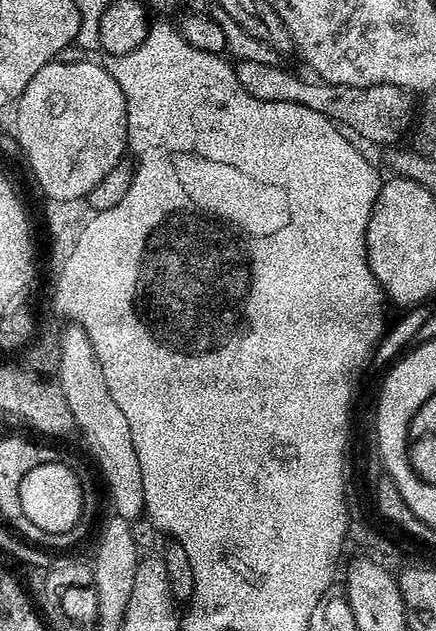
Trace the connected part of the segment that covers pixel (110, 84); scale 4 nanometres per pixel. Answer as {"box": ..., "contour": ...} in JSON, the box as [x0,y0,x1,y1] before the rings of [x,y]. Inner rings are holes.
{"box":[17,60,128,200],"contour":[[[53,60],[38,68],[38,72],[34,72],[34,80],[30,80],[20,93],[20,132],[17,136],[22,137],[32,164],[49,194],[56,198],[84,200],[90,188],[101,182],[106,172],[122,161],[128,150],[126,100],[122,96],[122,88],[118,88],[114,76],[110,76],[107,65],[60,61],[64,60]]]}

